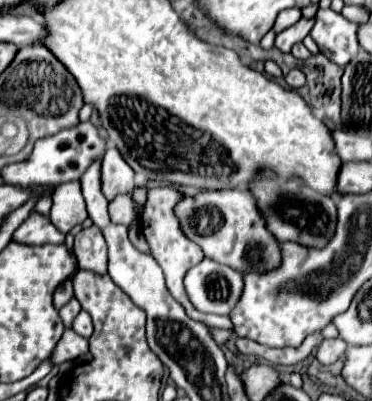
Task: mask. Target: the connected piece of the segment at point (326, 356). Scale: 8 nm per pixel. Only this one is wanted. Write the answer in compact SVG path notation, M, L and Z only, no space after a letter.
M337 337L337 339L323 339L323 343L321 343L319 351L317 351L317 361L323 363L323 365L331 365L339 357L343 357L345 349L347 349L347 343L341 337Z

